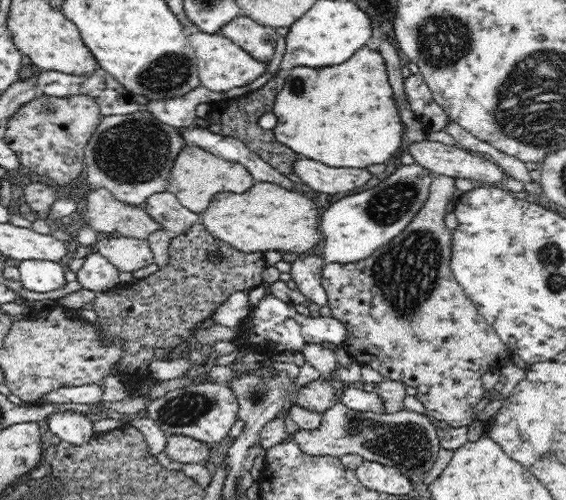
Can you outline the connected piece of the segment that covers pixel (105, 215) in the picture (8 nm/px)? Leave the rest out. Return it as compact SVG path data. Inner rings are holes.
M97 189L86 194L87 207L82 214L82 224L87 222L99 235L120 232L120 236L147 239L153 232L165 230L145 209L128 205L107 189Z

